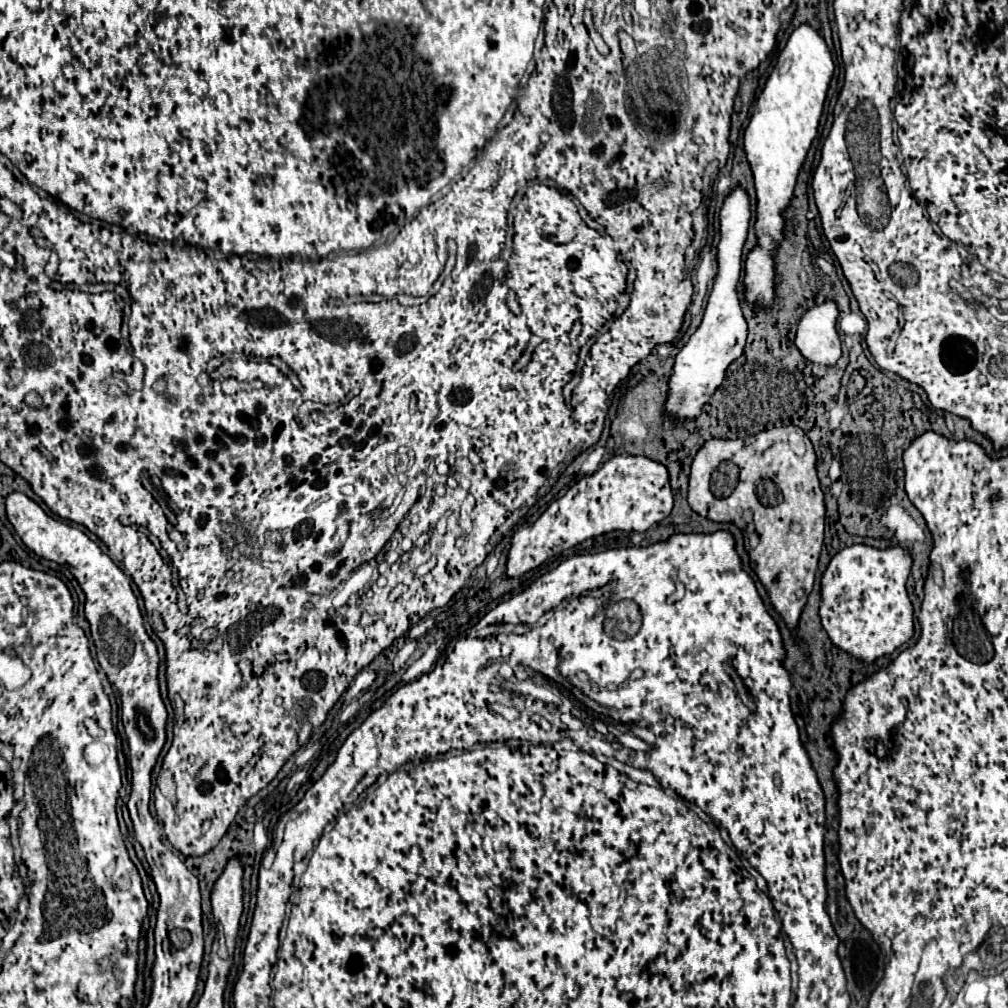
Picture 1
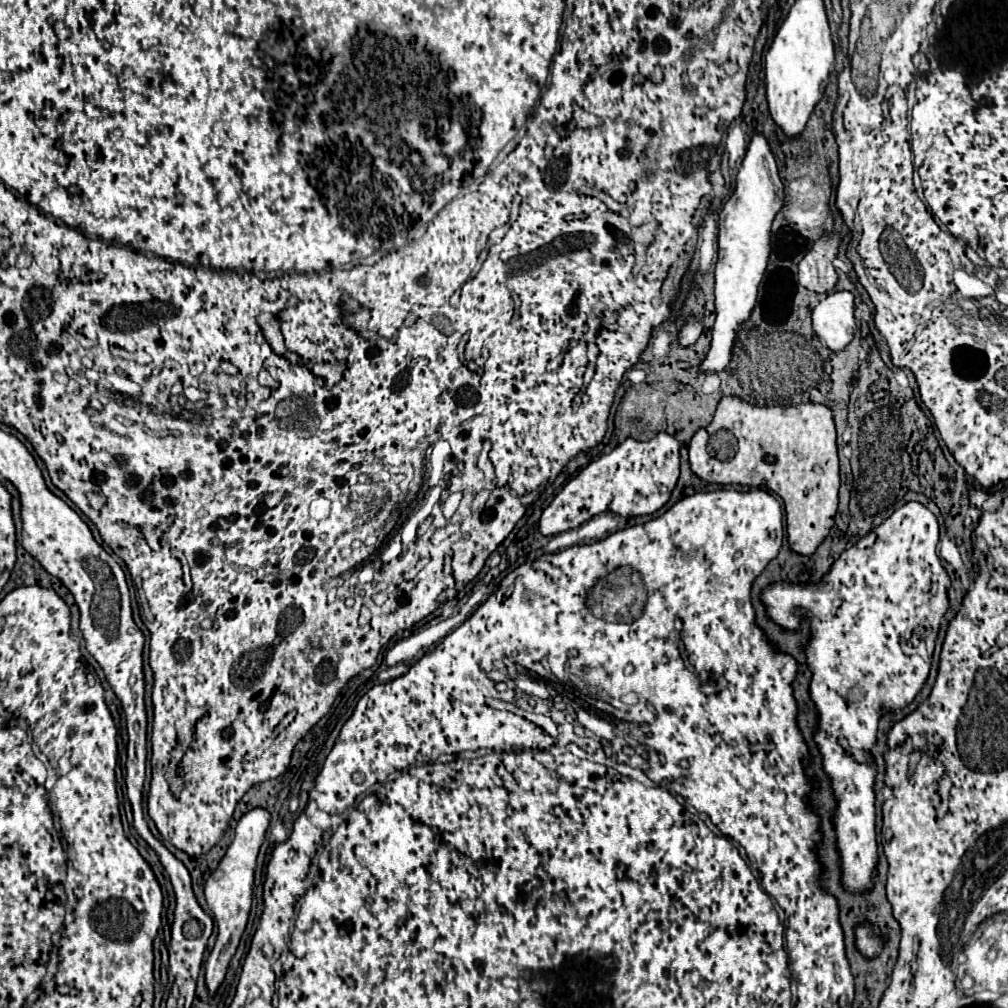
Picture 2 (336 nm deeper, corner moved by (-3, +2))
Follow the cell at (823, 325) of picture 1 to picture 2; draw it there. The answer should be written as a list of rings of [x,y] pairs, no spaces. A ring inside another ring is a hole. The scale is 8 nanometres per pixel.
[[[832,292],[812,310],[812,328],[820,342],[832,352],[842,352],[854,336],[854,296]]]

